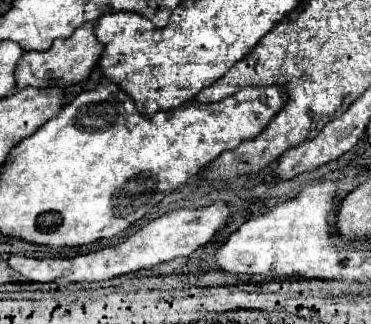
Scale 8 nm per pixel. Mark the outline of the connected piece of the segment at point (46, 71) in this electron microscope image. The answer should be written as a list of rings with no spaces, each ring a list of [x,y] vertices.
[[[86,22],[70,38],[56,40],[52,44],[52,48],[48,48],[48,50],[24,52],[22,58],[18,60],[18,70],[16,70],[18,88],[26,88],[26,86],[38,86],[38,88],[40,86],[68,86],[68,84],[76,84],[80,80],[86,80],[88,74],[92,72],[92,68],[98,64],[102,48],[104,46],[94,36],[94,22]]]

